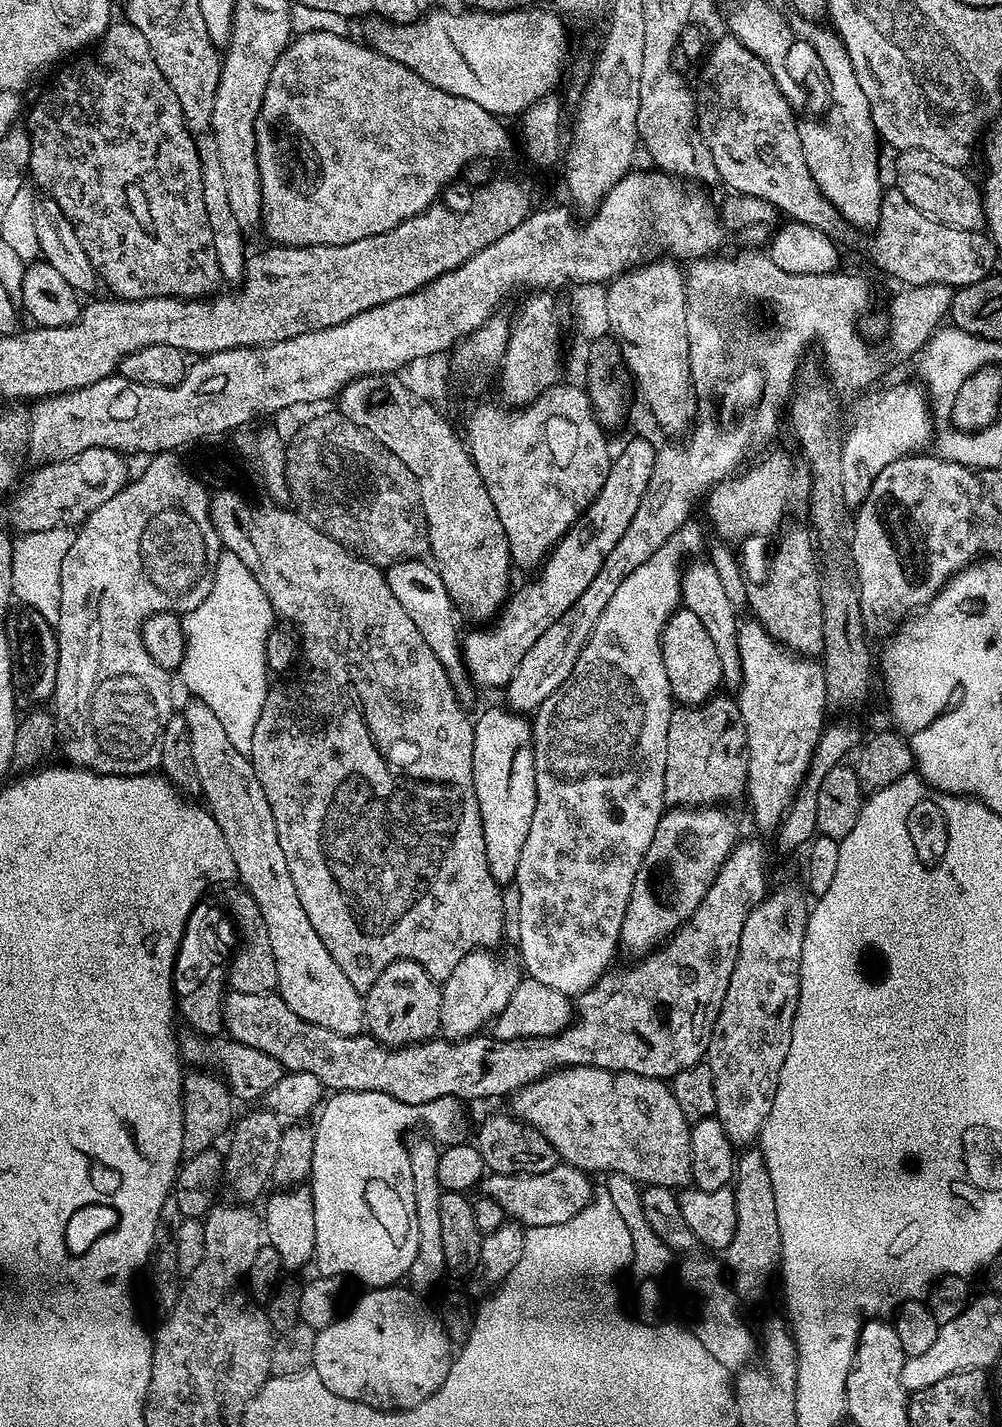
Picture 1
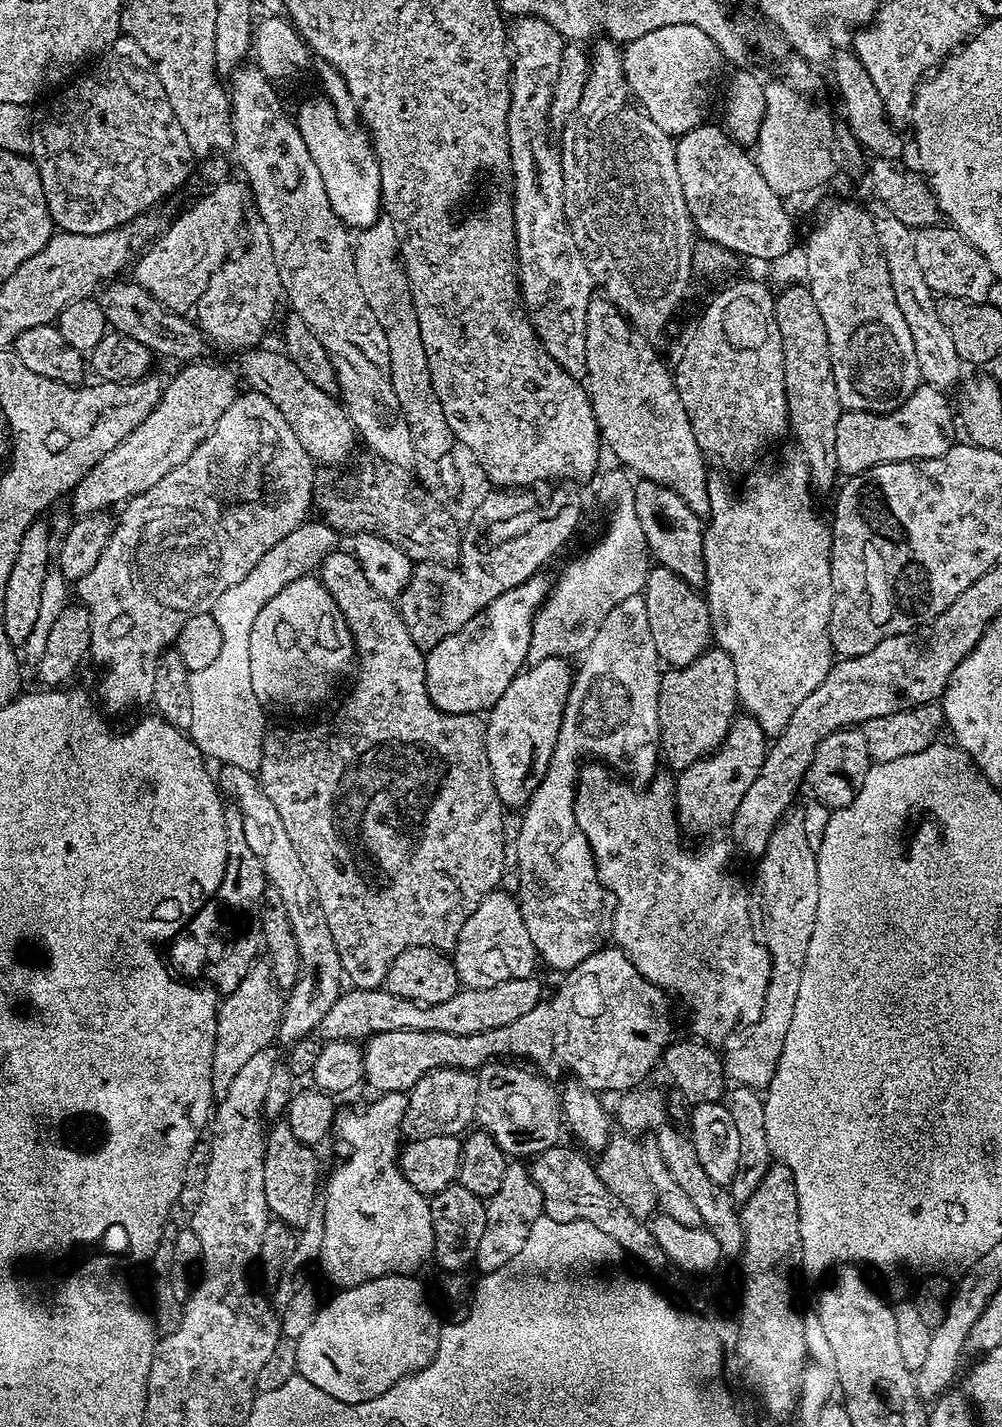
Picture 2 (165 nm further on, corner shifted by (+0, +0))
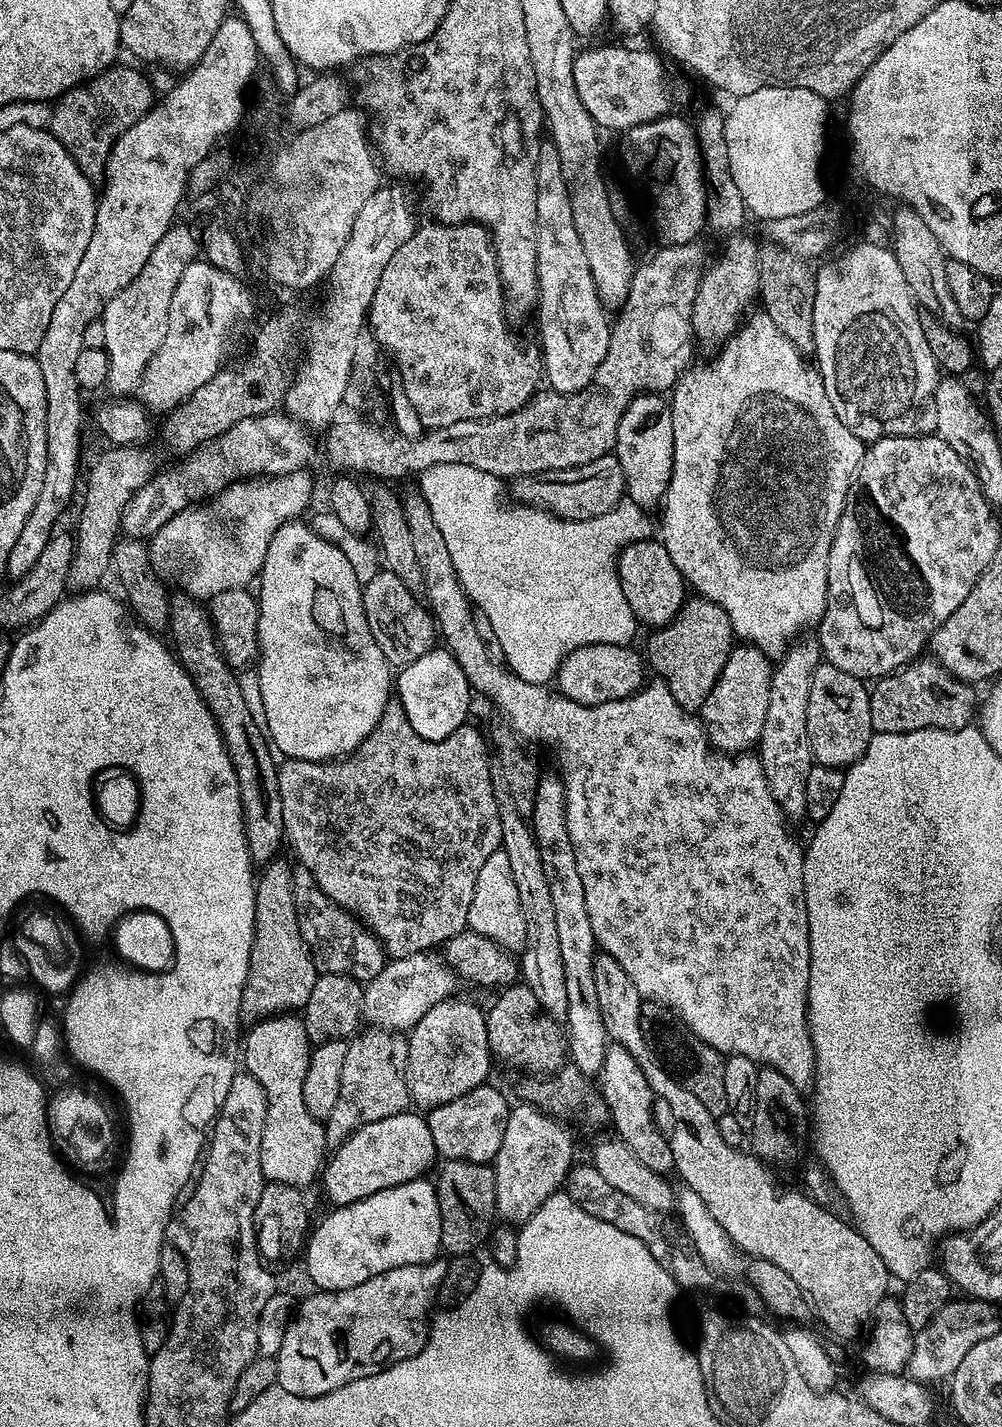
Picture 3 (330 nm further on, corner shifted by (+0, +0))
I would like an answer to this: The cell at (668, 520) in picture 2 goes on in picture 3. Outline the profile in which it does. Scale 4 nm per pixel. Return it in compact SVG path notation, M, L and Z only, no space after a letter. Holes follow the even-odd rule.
M641 394L625 406L616 430L614 454L622 466L627 499L639 508L652 510L663 501L672 473L673 440L672 409L663 395Z

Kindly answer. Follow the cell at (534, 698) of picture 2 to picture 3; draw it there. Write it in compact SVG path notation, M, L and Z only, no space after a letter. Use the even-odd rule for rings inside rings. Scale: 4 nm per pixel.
M623 644L578 646L578 650L566 654L566 658L554 673L554 684L559 695L579 704L601 704L621 700L639 692L646 683L646 660L634 649L635 647Z

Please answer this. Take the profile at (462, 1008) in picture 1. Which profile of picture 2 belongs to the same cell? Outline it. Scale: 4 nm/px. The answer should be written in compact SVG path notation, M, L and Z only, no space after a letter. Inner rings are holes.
M503 890L492 892L480 903L478 910L466 918L466 926L462 926L456 939L454 963L465 989L492 987L510 979L525 979L537 971L536 947L530 938L530 930L526 930L520 901L513 893Z

